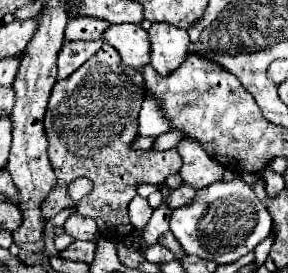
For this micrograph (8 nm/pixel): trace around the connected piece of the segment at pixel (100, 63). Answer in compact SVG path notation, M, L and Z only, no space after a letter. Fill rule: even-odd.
M103 43L103 47L89 61L85 61L71 77L55 83L55 93L51 93L47 113L45 113L45 129L47 131L55 129L55 133L47 133L47 137L49 137L49 159L51 159L51 165L55 167L55 173L57 173L57 187L49 193L49 197L43 203L43 217L45 219L51 219L57 213L61 213L63 209L73 207L79 215L95 219L95 223L99 225L99 233L103 237L107 237L107 239L131 237L133 225L131 225L129 215L127 215L127 205L135 197L137 187L143 183L163 183L167 175L179 173L179 169L183 165L177 149L141 151L141 149L133 147L133 141L139 135L137 133L137 127L139 127L137 117L139 117L143 99L145 99L145 83L143 83L141 73L133 67L127 67L119 59L119 53L109 43ZM77 175L89 177L95 183L93 191L87 197L83 197L81 207L77 207L67 197L67 185Z

